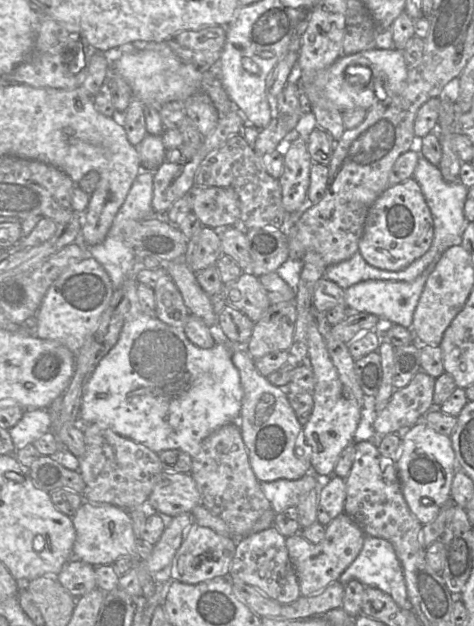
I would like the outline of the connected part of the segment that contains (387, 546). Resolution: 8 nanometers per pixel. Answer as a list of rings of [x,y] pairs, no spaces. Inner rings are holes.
[[[374,536],[365,537],[359,555],[338,580],[346,585],[353,579],[366,587],[388,593],[399,607],[411,609],[403,567],[389,541]]]

